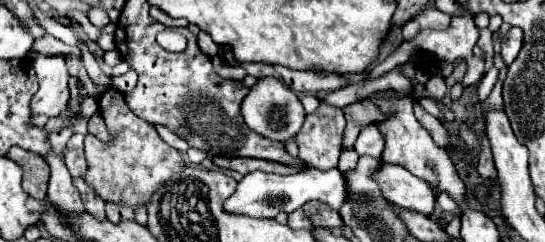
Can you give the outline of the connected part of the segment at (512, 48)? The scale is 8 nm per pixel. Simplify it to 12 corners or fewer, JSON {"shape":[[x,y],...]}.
{"shape":[[511,27],[501,41],[501,57],[511,65],[523,47],[523,31]]}

